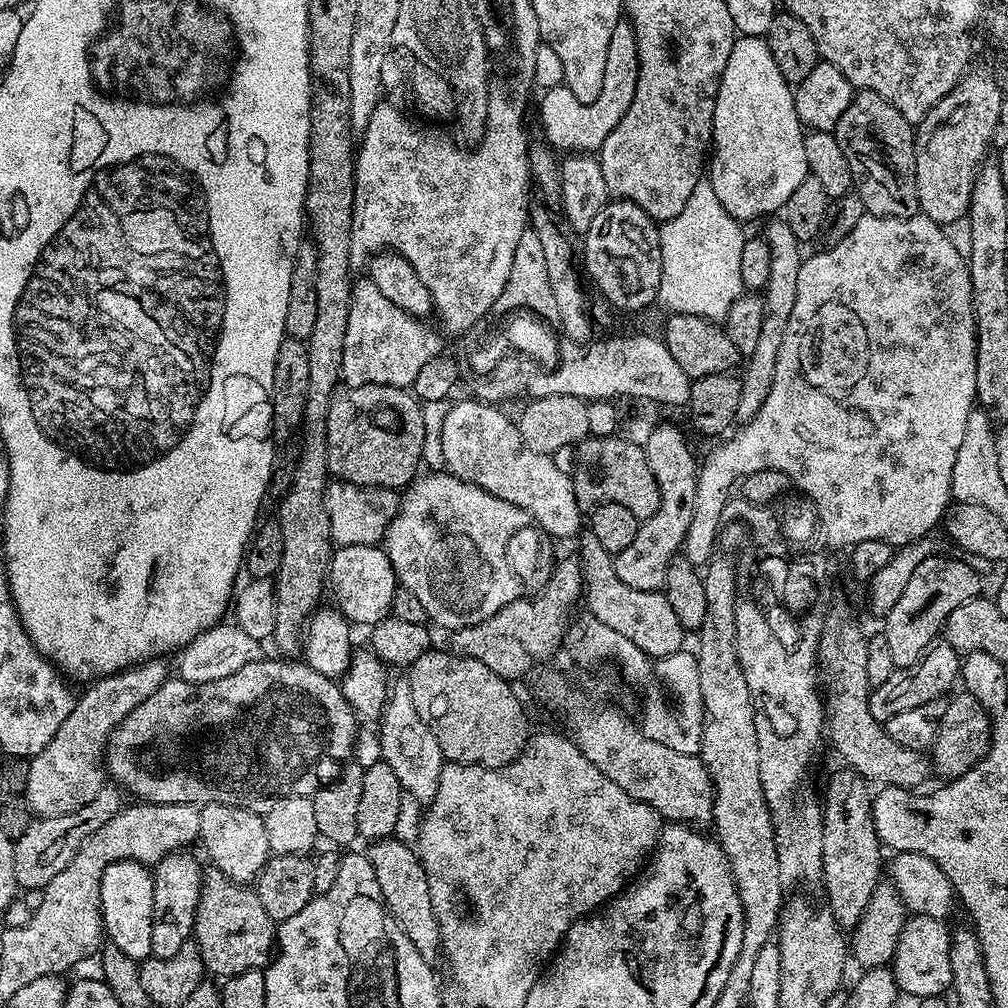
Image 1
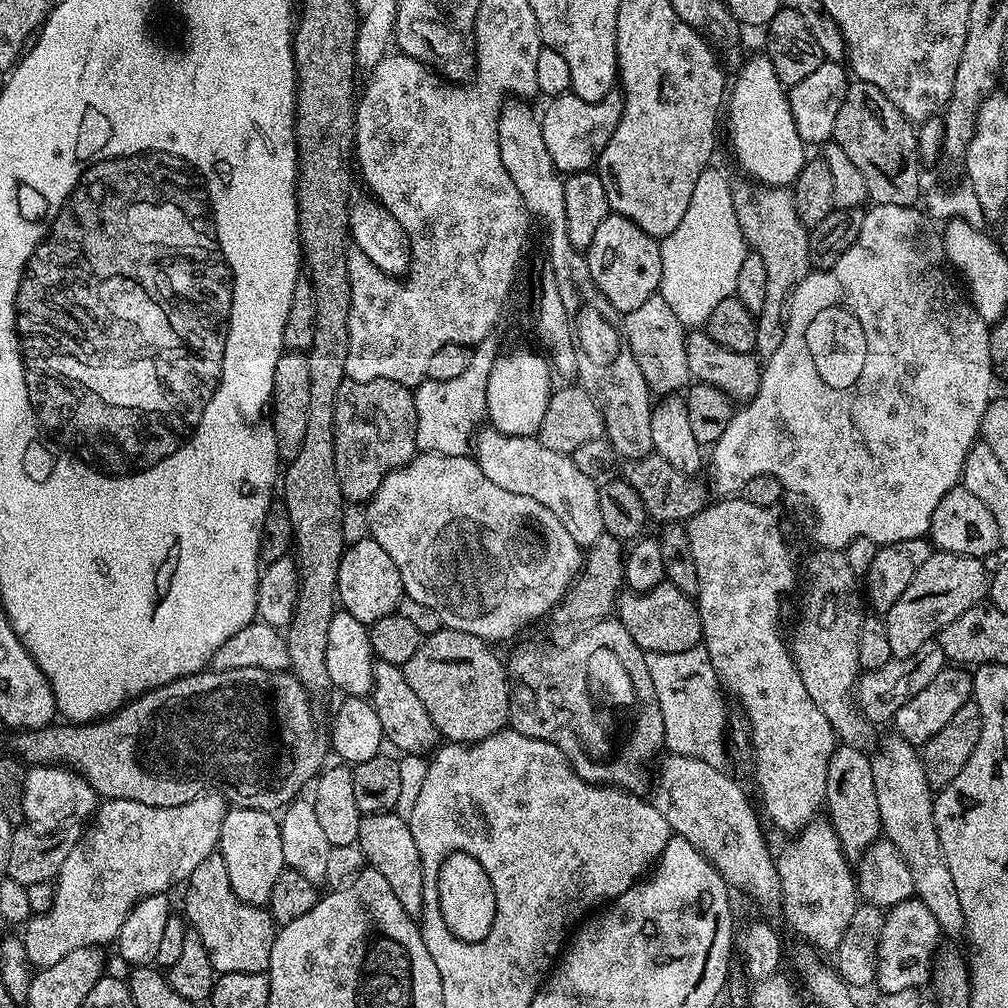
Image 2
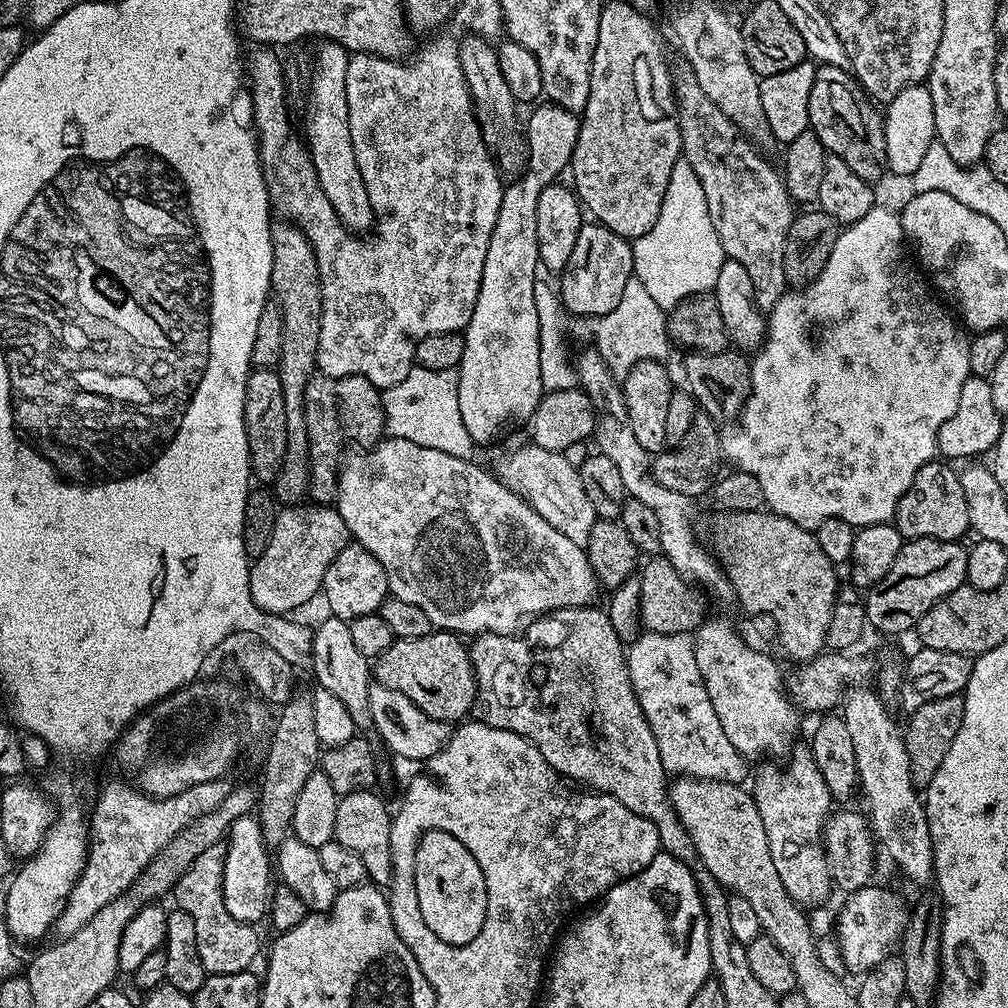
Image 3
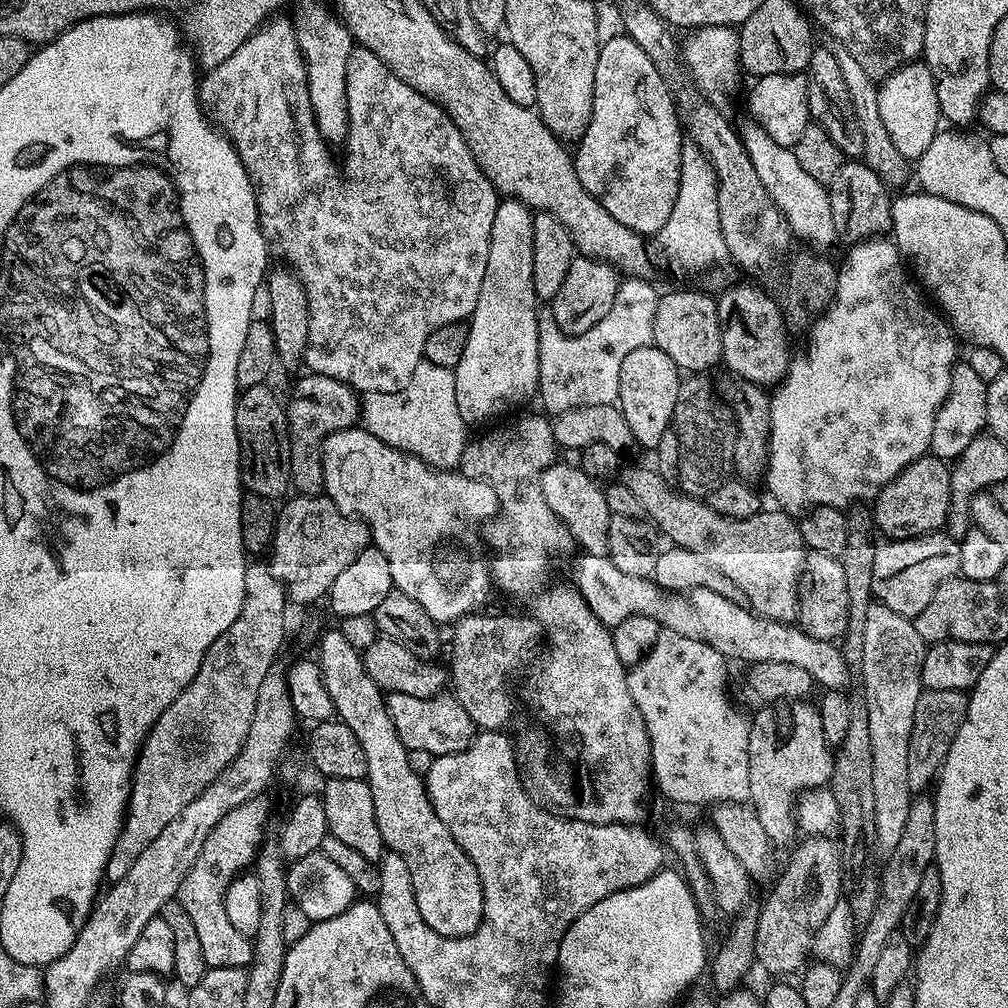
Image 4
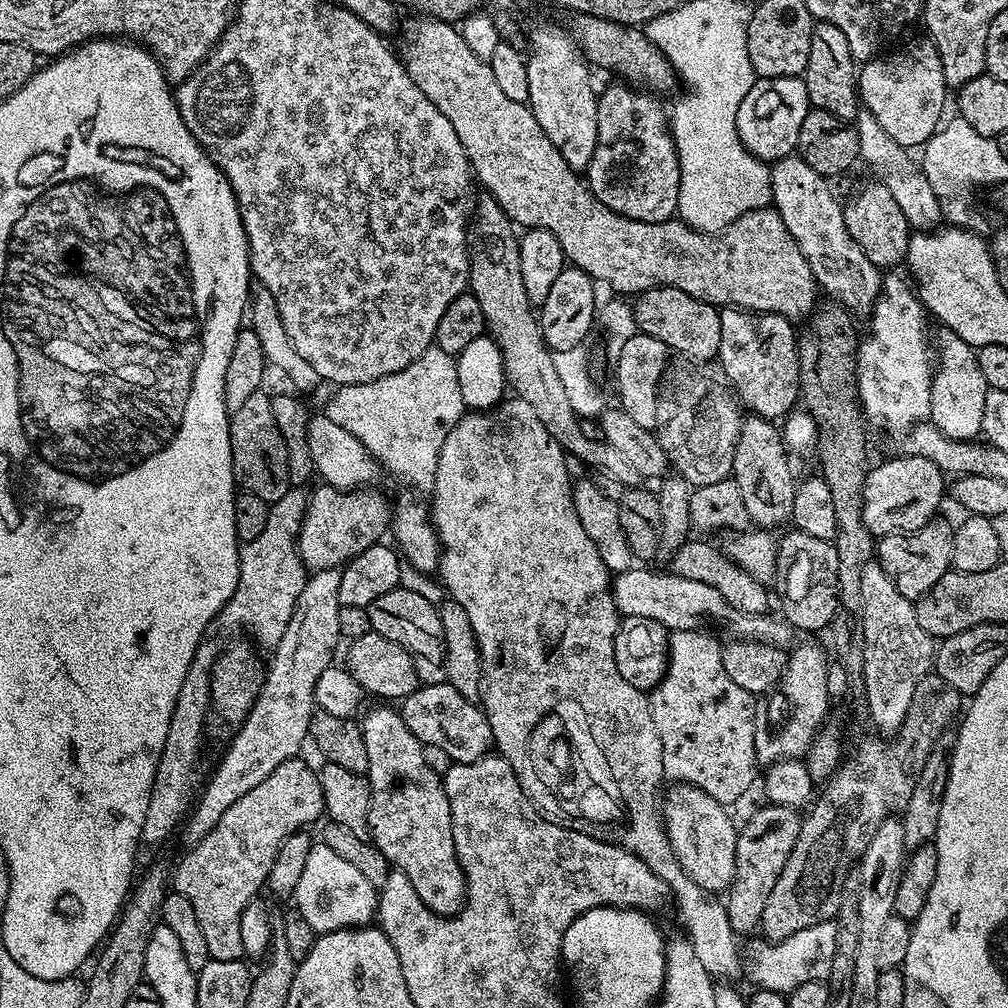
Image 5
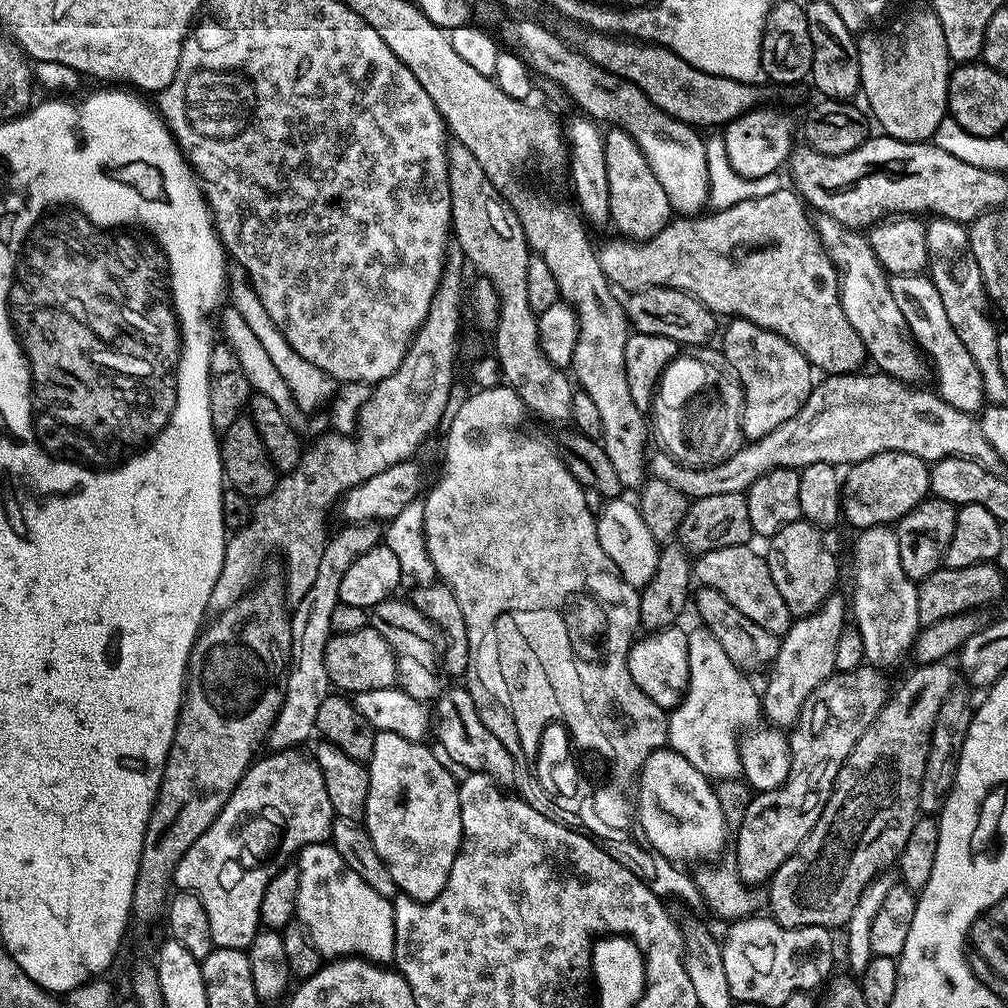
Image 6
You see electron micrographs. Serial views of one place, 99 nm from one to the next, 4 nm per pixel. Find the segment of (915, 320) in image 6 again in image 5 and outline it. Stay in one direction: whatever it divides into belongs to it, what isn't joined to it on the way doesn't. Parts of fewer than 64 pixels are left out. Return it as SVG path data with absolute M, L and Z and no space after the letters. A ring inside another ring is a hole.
M941 331L940 349L934 352L934 375L930 390L930 422L938 430L955 440L975 441L981 435L982 409L986 403L989 387L986 377L978 367L976 349L972 348L958 334Z

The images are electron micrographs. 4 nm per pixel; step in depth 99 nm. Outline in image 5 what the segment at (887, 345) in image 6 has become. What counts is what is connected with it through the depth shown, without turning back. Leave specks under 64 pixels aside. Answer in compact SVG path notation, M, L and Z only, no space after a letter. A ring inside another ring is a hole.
M798 154L784 156L771 165L772 204L808 262L817 285L853 314L871 313L882 291L882 272L846 230L844 204L836 201L825 177L817 174Z

